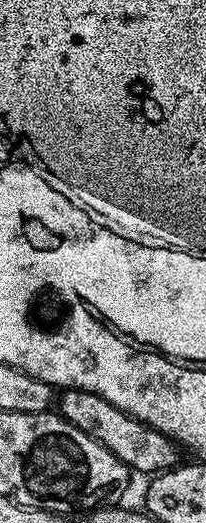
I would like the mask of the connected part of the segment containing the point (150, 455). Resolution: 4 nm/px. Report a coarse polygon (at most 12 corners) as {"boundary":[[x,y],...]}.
{"boundary":[[65,389],[60,417],[129,471],[173,469],[182,450],[162,432],[85,390]]}

